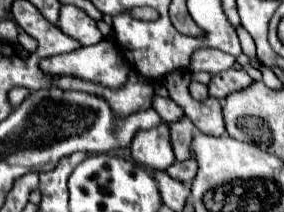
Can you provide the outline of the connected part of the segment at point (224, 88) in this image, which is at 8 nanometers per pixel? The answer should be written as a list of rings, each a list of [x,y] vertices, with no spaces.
[[[231,68],[225,72],[219,72],[209,82],[209,96],[223,102],[231,92],[239,92],[247,86],[251,86],[255,80],[243,70],[243,68]]]

